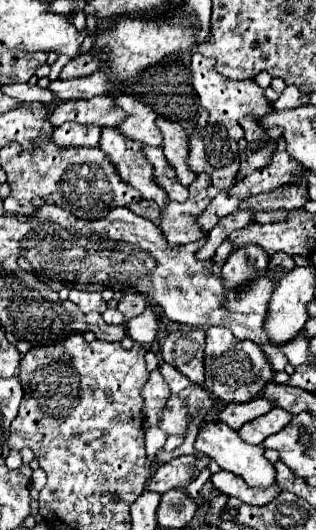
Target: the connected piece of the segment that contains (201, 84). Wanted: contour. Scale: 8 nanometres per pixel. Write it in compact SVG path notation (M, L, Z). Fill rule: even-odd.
M201 53L191 55L191 83L199 95L199 103L209 111L209 123L221 123L225 129L229 129L231 139L235 139L239 145L241 169L235 177L235 181L245 179L255 169L267 167L271 163L277 141L269 139L267 129L261 125L263 115L273 109L271 103L263 95L265 91L253 79L249 79L249 81L225 79L221 73L215 71L213 61L203 57ZM251 101L257 101L257 103L251 103Z

